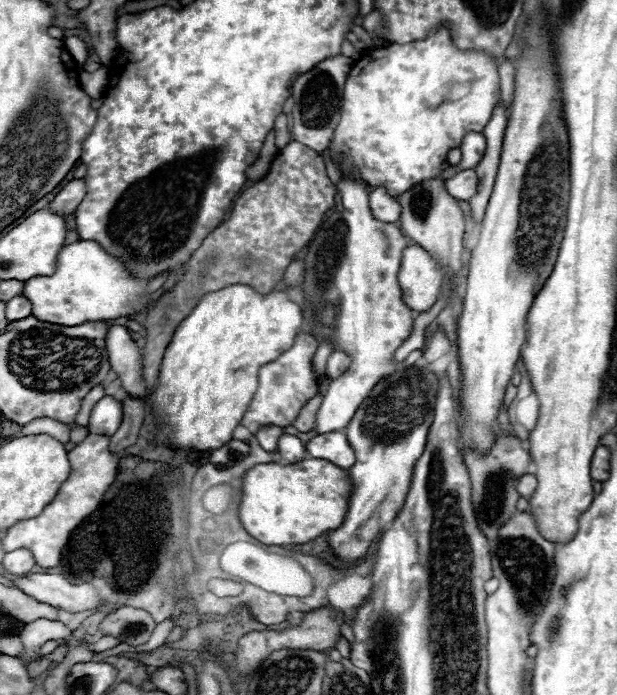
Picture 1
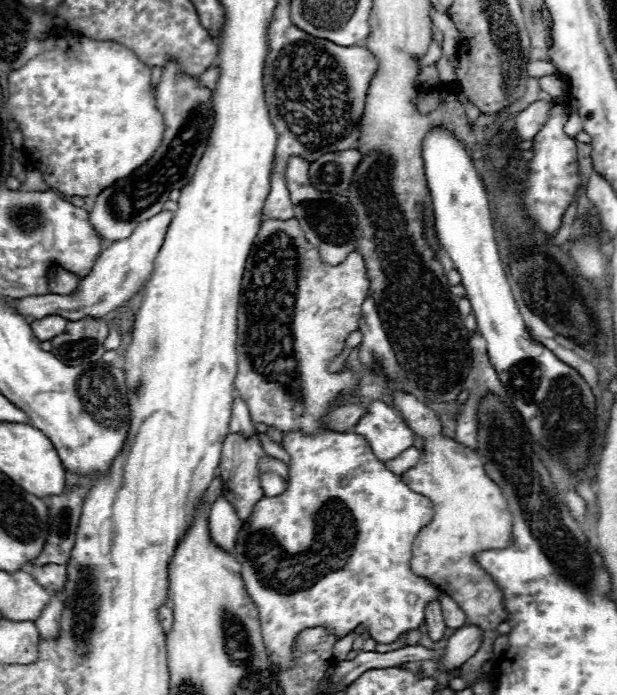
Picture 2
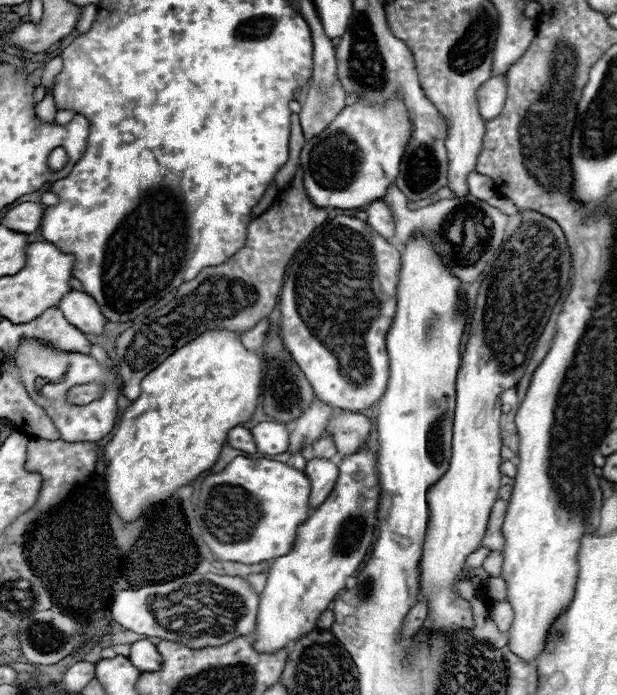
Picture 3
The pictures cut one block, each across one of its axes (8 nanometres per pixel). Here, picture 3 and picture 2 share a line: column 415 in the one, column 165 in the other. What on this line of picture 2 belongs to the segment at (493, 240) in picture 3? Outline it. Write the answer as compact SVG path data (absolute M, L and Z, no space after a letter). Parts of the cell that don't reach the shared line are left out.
M160 212L154 218L148 218L146 222L140 222L136 230L114 244L110 244L100 258L96 260L92 272L80 282L78 294L72 296L60 296L60 294L46 294L46 296L26 296L26 298L16 298L10 302L10 306L22 314L22 316L34 316L34 318L44 318L52 314L60 314L68 320L80 320L84 316L96 316L102 318L122 306L126 300L130 300L146 282L148 274L152 274L154 268L154 258L164 242L166 230L172 222L172 212Z

